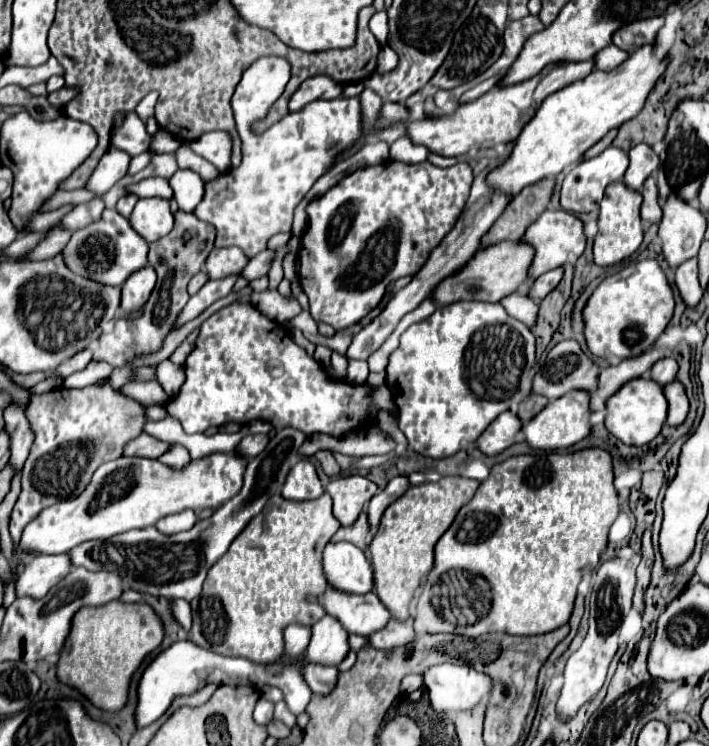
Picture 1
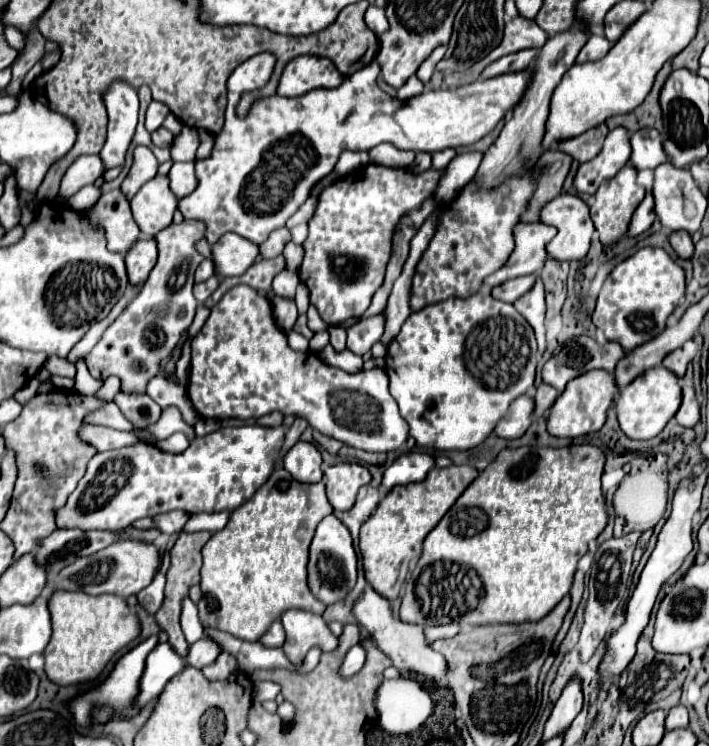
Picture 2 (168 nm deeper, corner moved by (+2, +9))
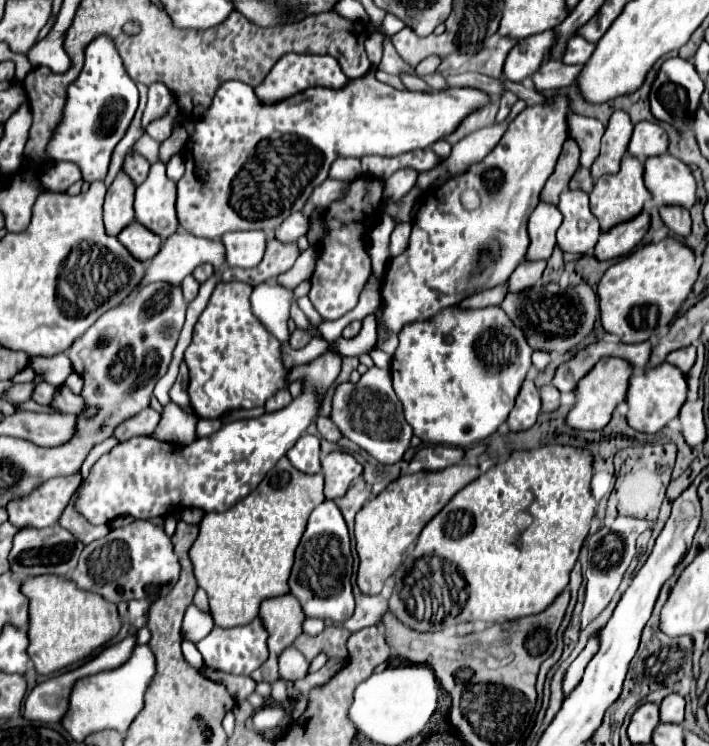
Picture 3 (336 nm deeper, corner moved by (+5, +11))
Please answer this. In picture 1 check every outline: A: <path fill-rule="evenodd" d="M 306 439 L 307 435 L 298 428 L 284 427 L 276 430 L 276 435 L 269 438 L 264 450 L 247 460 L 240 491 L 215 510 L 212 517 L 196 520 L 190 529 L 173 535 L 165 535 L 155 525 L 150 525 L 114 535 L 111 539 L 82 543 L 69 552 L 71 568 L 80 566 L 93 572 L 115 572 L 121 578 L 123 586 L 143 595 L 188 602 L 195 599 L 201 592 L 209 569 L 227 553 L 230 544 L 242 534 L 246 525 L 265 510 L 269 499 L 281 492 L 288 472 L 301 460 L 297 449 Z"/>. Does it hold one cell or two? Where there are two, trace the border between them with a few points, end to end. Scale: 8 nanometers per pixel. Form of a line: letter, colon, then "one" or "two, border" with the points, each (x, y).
A: one

